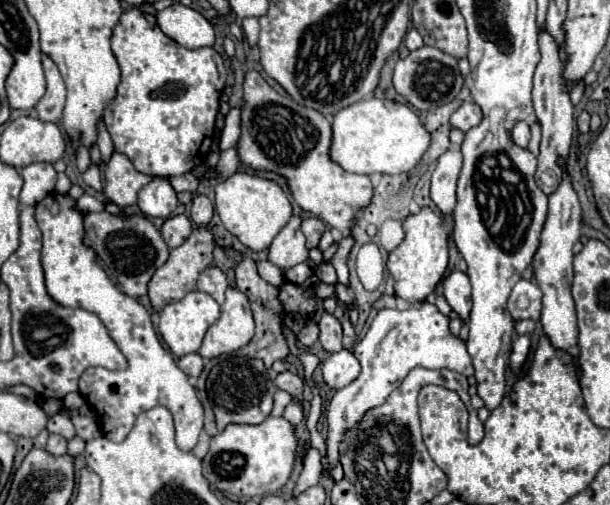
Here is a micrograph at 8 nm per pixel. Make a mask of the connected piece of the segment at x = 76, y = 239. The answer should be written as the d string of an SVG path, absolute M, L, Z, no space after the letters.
M50 194L36 204L36 222L42 232L42 268L46 276L46 288L52 300L68 308L84 308L100 316L108 328L110 338L118 344L128 366L126 370L88 368L80 376L80 392L94 406L100 426L106 438L112 442L126 440L136 418L154 408L164 406L170 410L176 428L176 444L180 450L192 450L202 430L204 410L196 396L196 390L188 382L188 376L176 366L174 356L162 348L150 322L150 314L144 306L120 292L108 278L108 274L96 262L92 248L84 246L84 214L76 210L76 202L64 194Z

